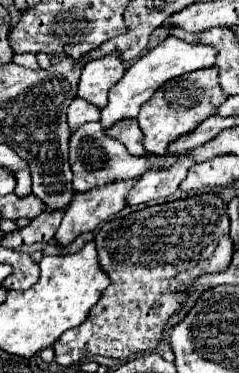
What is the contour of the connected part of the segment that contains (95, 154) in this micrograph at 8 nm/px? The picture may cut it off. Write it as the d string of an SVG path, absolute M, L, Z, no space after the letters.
M86 123L78 131L74 131L72 137L70 137L70 167L72 167L72 173L74 173L72 185L74 185L76 193L84 193L84 191L90 191L98 185L114 183L114 181L140 179L150 169L172 167L178 161L178 157L180 155L168 155L166 159L156 159L156 155L134 157L126 151L126 147L120 141L108 137L100 123Z

